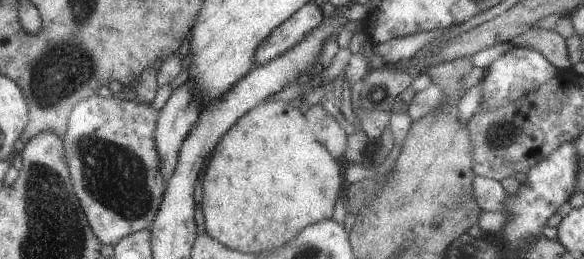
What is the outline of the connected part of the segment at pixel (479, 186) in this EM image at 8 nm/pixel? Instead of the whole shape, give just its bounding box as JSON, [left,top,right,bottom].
[471,174,507,213]

